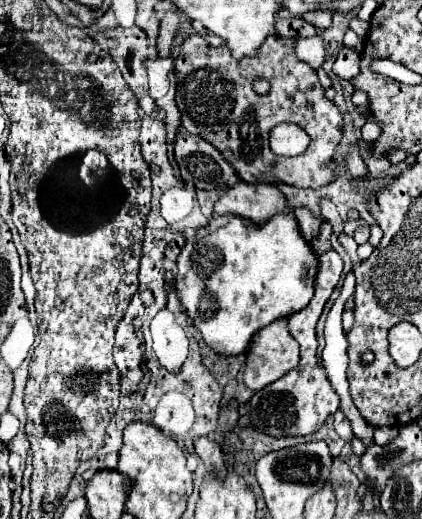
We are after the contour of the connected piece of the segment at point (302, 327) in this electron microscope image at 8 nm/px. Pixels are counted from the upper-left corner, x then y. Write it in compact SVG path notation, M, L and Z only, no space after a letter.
M328 251L328 253L320 255L320 271L318 271L318 279L316 279L314 297L304 311L290 315L290 331L300 345L300 363L296 369L288 371L278 381L256 391L254 397L248 401L248 413L258 431L268 433L272 437L310 435L310 433L316 433L324 425L328 415L334 415L338 411L340 399L338 399L336 391L330 387L328 375L316 357L316 347L318 347L316 323L322 315L322 309L324 309L328 297L332 295L336 283L340 281L340 275L342 275L340 255L336 251Z

